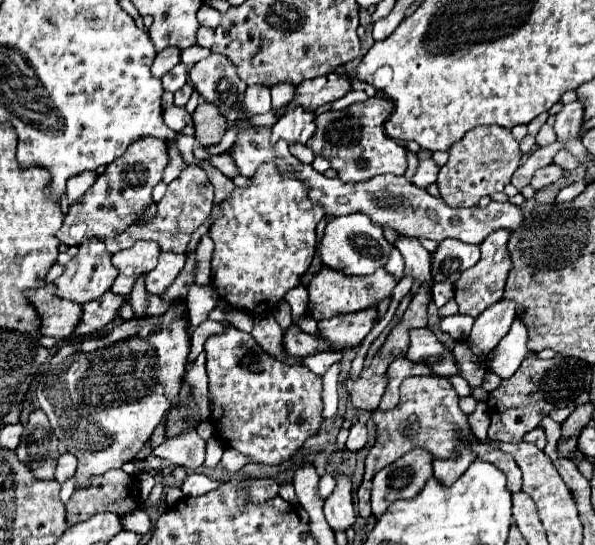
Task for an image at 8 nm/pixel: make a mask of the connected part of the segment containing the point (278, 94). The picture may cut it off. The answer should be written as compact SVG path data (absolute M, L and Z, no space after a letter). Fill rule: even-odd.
M281 83L281 85L275 85L271 87L271 97L273 97L273 109L285 109L293 97L295 97L295 85L289 85L289 83Z

